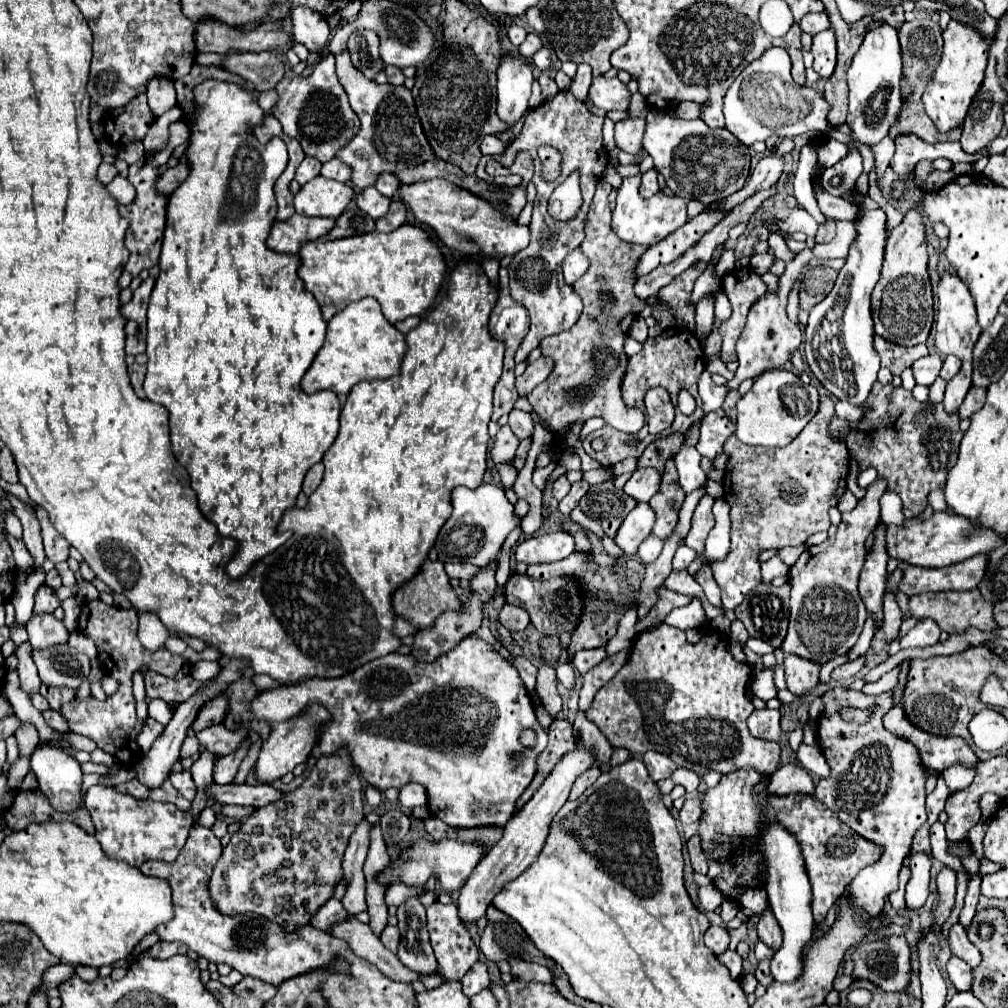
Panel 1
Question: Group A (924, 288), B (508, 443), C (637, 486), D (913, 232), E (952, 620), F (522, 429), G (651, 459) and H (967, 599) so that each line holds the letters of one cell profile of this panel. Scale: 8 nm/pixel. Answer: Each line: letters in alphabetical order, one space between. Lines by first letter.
A D
B
C
E H
F
G

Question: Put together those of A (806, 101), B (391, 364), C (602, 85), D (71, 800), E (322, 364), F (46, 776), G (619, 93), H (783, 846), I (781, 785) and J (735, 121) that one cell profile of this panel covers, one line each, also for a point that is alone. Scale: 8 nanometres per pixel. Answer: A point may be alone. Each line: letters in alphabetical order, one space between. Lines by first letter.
A J
B E
C G
D F
H
I

